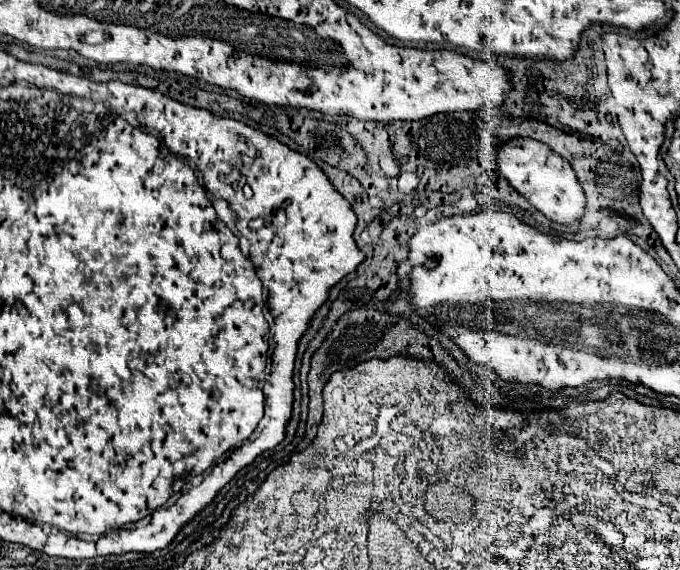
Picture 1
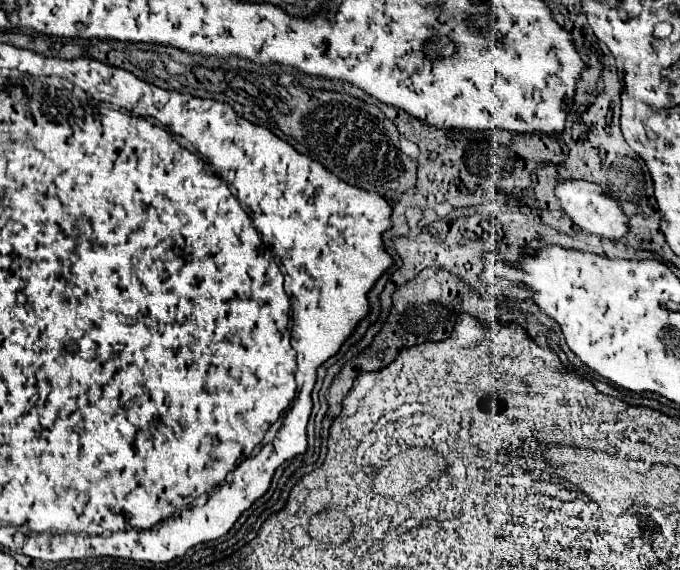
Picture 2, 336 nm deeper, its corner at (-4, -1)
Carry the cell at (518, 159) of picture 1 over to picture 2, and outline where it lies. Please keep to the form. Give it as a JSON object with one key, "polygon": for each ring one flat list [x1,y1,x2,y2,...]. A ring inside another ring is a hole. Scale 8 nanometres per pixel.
{"polygon":[[566,180,566,182,558,184,556,196,560,198,564,212,572,218,572,222,588,234,608,238,608,240,620,240,630,230,630,222,628,222,628,216,624,214,624,210,598,184,584,182,584,180]]}

